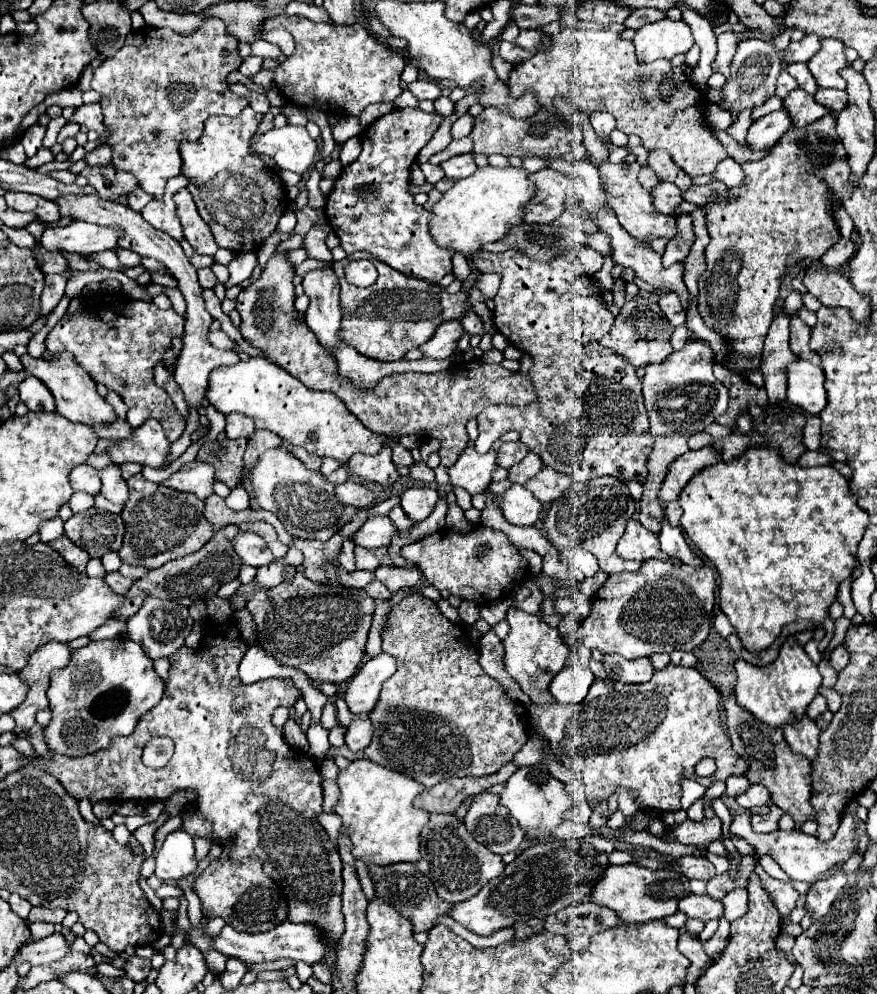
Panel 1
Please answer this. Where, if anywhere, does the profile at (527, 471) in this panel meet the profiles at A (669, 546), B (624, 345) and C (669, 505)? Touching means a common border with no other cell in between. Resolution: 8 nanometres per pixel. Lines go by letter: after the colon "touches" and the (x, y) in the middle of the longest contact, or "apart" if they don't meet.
A: apart
B: apart
C: apart

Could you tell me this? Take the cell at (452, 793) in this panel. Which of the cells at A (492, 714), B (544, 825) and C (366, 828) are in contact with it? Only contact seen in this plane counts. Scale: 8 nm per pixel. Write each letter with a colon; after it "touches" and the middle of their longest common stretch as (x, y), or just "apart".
A: touches (469, 776)
B: touches (510, 776)
C: touches (419, 807)

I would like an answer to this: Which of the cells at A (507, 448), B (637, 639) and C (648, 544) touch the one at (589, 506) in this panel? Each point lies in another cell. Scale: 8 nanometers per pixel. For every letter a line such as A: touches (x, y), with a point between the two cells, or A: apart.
A: apart
B: touches (626, 571)
C: touches (619, 539)

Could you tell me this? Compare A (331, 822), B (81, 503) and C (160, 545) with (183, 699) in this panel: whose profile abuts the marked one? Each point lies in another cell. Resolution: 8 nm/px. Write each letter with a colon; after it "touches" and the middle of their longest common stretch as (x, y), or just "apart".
A: touches (325, 829)
B: apart
C: apart

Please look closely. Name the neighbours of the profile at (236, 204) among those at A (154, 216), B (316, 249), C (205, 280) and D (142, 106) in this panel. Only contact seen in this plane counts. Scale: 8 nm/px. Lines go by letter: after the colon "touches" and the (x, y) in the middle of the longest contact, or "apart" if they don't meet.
A: touches (186, 177)
B: apart
C: apart
D: touches (202, 132)

